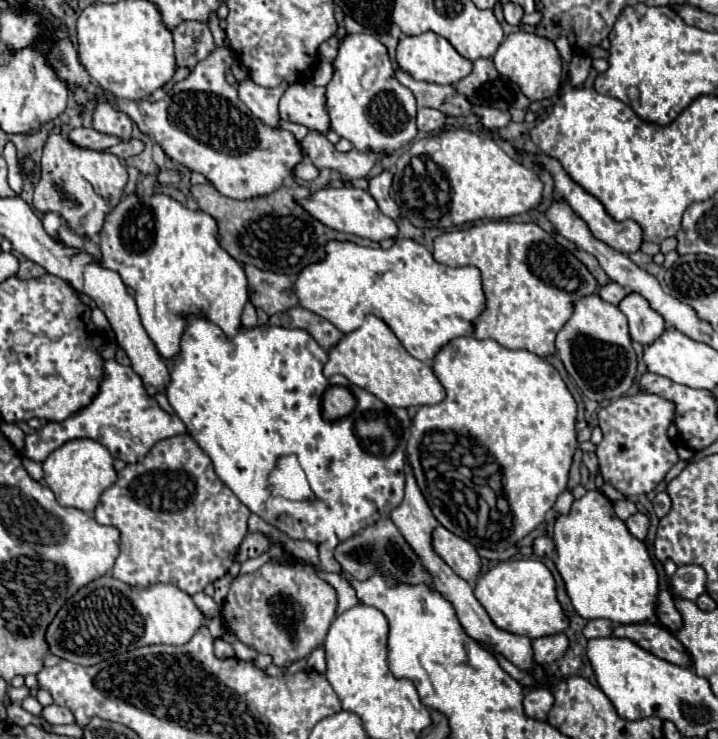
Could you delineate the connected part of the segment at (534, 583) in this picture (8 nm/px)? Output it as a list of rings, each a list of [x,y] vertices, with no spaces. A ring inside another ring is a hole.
[[[521,558],[495,564],[487,572],[479,574],[475,582],[475,598],[497,628],[531,640],[563,632],[569,626],[569,618],[563,614],[555,594],[555,580],[541,560]]]

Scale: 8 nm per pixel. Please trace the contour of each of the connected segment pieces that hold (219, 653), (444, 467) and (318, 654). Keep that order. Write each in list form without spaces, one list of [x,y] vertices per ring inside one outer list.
[[[221,638],[215,639],[214,642],[214,653],[218,658],[231,658],[235,656],[233,647],[222,640]]]
[[[459,336],[451,342],[447,342],[433,358],[433,372],[443,384],[447,396],[439,404],[433,406],[419,406],[417,414],[413,418],[411,426],[411,440],[407,442],[407,462],[413,468],[417,486],[421,488],[425,500],[429,502],[435,518],[455,536],[467,540],[473,546],[489,548],[489,550],[507,550],[515,542],[519,542],[523,536],[527,536],[531,530],[543,524],[545,514],[553,508],[557,496],[567,488],[567,478],[569,478],[569,468],[571,460],[577,448],[577,438],[575,438],[575,418],[577,418],[577,404],[567,390],[563,378],[559,372],[541,356],[529,352],[529,350],[509,350],[501,346],[495,340],[477,340],[473,336]]]
[[[317,646],[309,656],[307,656],[307,668],[309,670],[317,670],[319,674],[323,674],[327,670],[327,660],[325,660],[325,648]]]

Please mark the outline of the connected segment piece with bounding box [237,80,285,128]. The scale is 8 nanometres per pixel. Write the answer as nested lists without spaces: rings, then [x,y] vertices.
[[[245,80],[245,82],[237,84],[237,90],[239,90],[239,98],[247,104],[247,108],[249,108],[263,124],[267,124],[267,126],[271,126],[271,128],[279,128],[281,116],[279,116],[277,104],[279,104],[281,94],[285,92],[283,86],[263,88],[263,86],[257,86],[253,80]]]

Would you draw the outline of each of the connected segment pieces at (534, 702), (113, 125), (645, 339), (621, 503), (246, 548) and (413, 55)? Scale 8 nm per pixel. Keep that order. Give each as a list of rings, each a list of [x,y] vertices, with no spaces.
[[[547,688],[529,690],[529,692],[525,694],[523,706],[525,706],[525,714],[527,714],[529,718],[545,720],[545,718],[547,718],[547,712],[549,712],[551,706],[553,706],[553,694],[551,694]]]
[[[99,100],[99,102],[95,102],[95,110],[93,110],[93,128],[107,136],[117,136],[121,140],[129,140],[133,122],[127,114],[113,110],[107,100]]]
[[[627,294],[619,302],[619,310],[629,320],[631,338],[643,346],[651,344],[665,330],[665,320],[639,294]]]
[[[617,500],[617,502],[613,502],[613,508],[615,508],[615,514],[617,514],[621,520],[627,520],[631,514],[637,512],[633,500]]]
[[[261,532],[257,534],[247,534],[245,540],[241,542],[239,546],[239,552],[237,552],[237,562],[245,562],[249,558],[255,558],[255,556],[261,556],[269,550],[269,542],[265,540],[265,536]]]
[[[425,32],[419,36],[405,36],[397,46],[397,64],[401,70],[411,74],[415,80],[433,82],[433,84],[457,84],[471,74],[473,62],[463,58],[445,38],[435,32]]]

